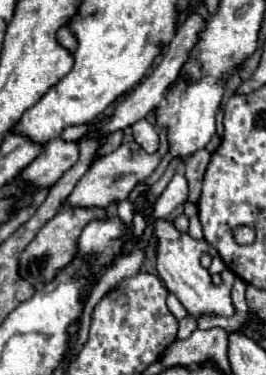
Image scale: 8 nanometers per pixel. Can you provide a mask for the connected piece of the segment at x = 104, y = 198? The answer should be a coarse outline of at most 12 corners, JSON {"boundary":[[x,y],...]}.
{"boundary":[[120,144],[98,158],[68,196],[66,206],[106,208],[126,200],[168,153]]}

